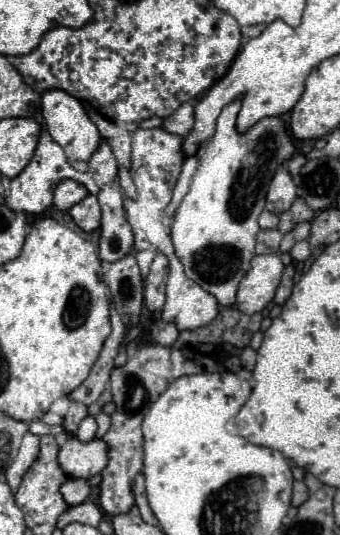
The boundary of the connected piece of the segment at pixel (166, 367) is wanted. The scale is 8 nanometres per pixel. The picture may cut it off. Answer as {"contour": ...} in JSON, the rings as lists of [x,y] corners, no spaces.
{"contour":[[[147,344],[139,348],[125,366],[115,368],[111,372],[111,392],[113,402],[117,404],[115,414],[111,416],[111,428],[103,436],[103,440],[109,444],[109,464],[101,474],[101,508],[115,516],[125,514],[133,506],[133,480],[143,470],[143,432],[141,422],[145,414],[149,412],[151,404],[161,396],[161,392],[179,376],[183,374],[199,374],[199,372],[215,372],[221,370],[221,364],[207,358],[207,368],[193,358],[191,352],[177,350],[177,348],[165,348],[159,344]]]}

